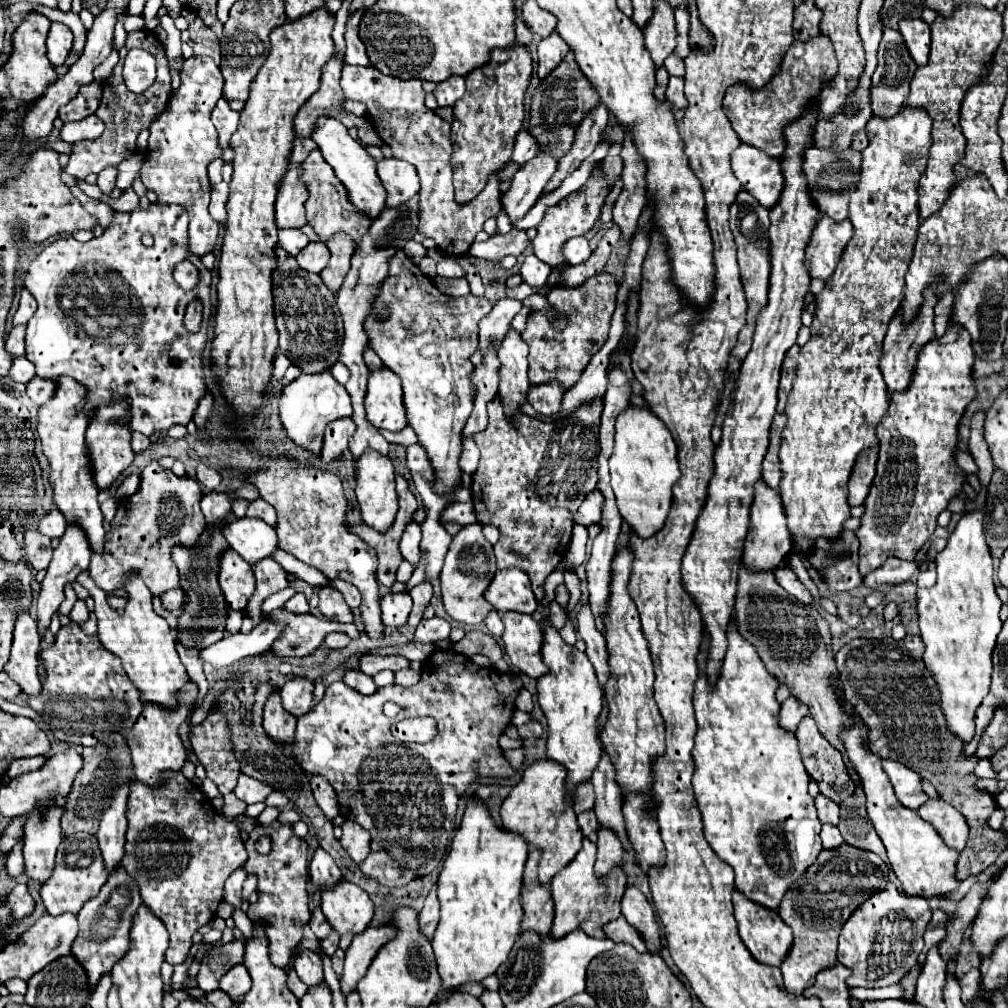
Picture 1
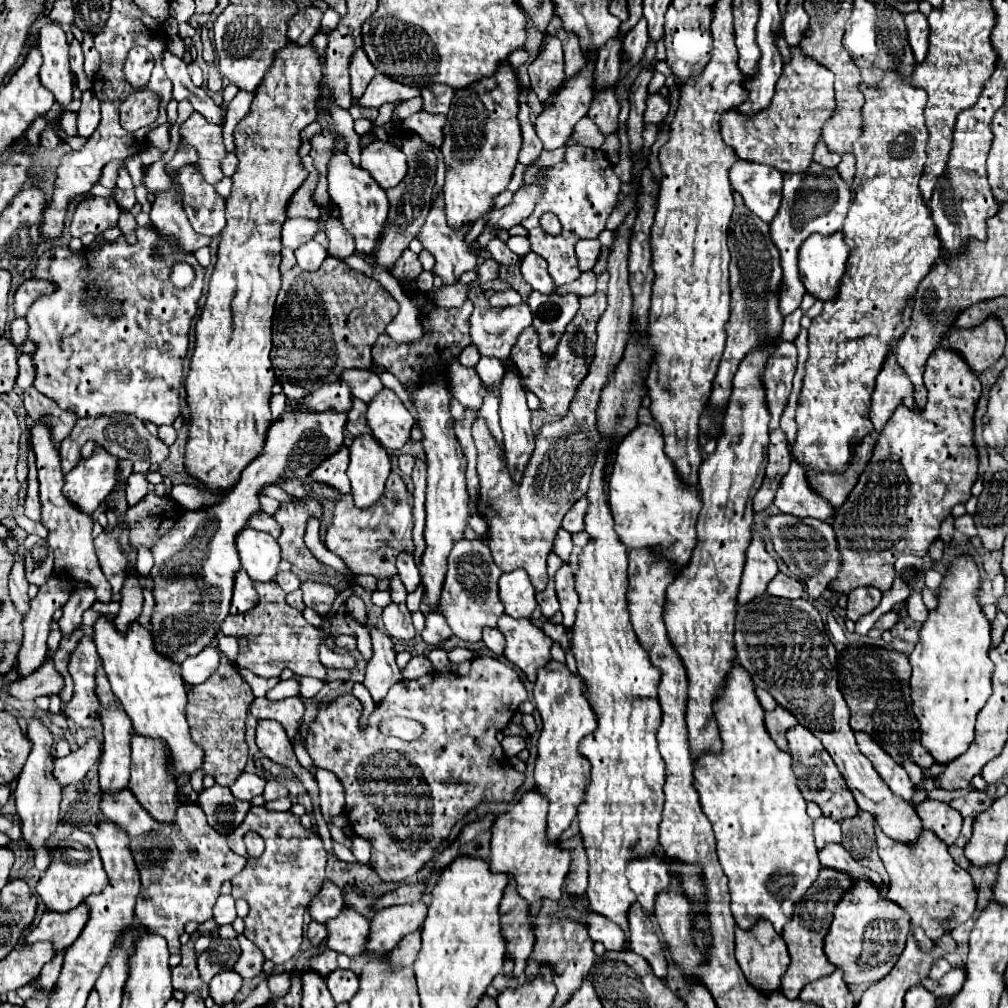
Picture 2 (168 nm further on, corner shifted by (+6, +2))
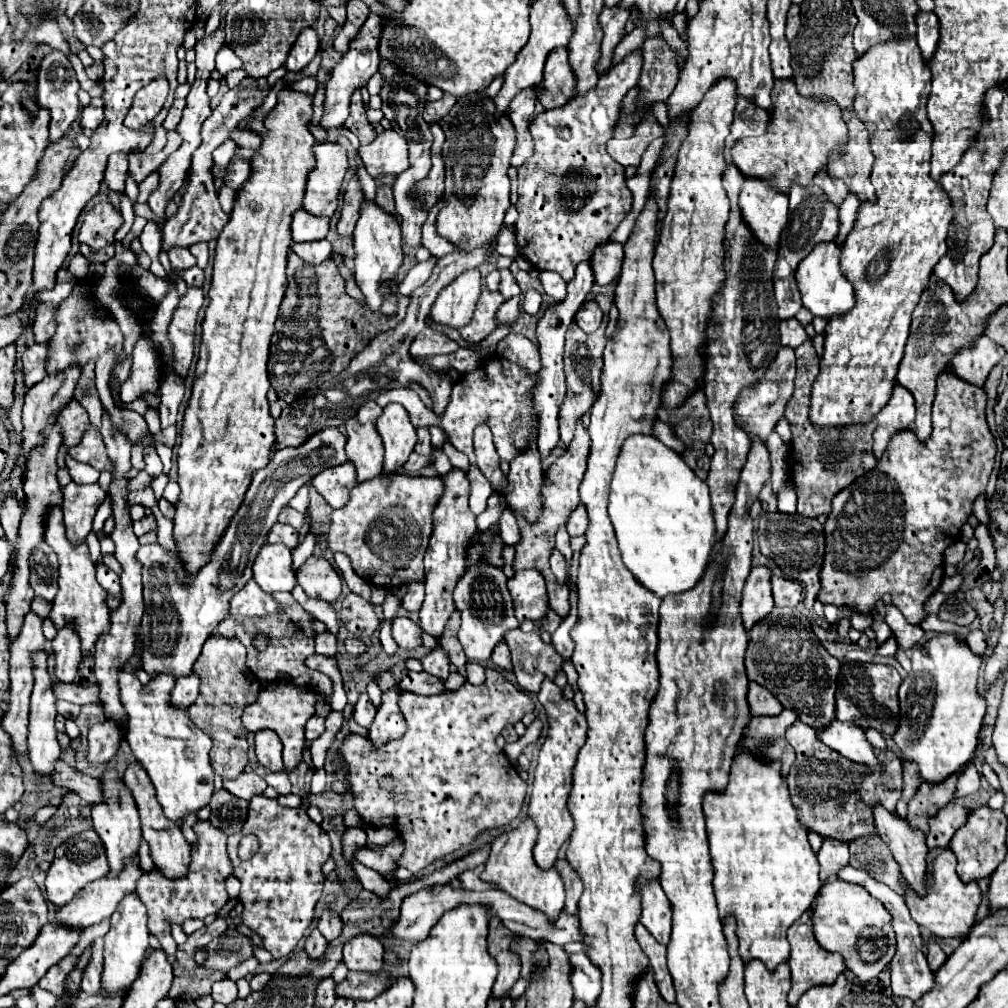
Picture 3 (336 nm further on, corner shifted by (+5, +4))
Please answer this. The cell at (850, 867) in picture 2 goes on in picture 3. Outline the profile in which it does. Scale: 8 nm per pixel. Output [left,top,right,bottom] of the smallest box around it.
[838,867,934,1001]

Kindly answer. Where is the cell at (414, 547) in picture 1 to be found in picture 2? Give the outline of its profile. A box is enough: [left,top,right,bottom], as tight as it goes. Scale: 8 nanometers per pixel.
[397,551,419,591]

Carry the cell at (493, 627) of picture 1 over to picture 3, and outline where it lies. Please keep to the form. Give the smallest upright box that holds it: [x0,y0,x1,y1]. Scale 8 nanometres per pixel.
[492,643,512,673]

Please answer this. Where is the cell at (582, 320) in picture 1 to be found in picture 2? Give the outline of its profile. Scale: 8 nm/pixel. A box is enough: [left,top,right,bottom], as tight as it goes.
[511,291,607,417]

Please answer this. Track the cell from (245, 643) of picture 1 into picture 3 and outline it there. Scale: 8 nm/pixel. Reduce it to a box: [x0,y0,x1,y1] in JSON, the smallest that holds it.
[170,673,198,709]

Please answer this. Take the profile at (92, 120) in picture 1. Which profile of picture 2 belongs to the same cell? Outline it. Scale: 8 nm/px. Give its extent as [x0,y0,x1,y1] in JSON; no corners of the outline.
[77,91,99,137]

